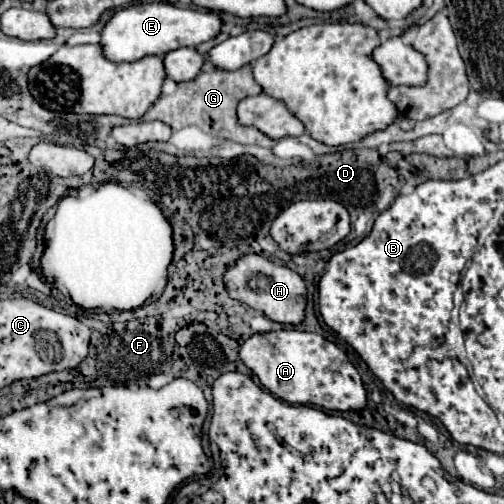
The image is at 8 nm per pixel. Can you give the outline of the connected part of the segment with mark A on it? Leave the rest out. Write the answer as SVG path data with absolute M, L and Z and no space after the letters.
M276 330L266 334L254 334L240 346L240 358L260 378L262 386L284 402L320 406L320 388L322 388L324 410L360 412L366 408L368 392L362 384L358 370L352 366L344 350L340 350L334 342L324 340L320 334L298 332L298 330L294 332Z

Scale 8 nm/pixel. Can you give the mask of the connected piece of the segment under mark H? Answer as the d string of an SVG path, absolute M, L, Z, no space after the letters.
M246 254L238 258L224 274L226 292L230 298L248 304L254 310L264 312L270 320L282 324L300 324L306 308L306 284L288 266L278 266L258 254Z

